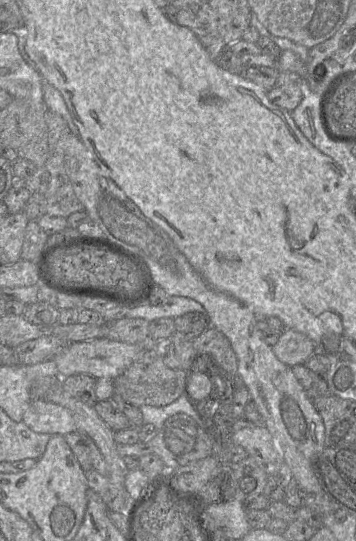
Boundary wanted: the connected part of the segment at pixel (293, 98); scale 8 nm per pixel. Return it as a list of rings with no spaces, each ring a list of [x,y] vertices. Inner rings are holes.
[[[280,71],[275,86],[268,91],[267,97],[275,105],[291,112],[303,99],[301,82],[300,74]]]

